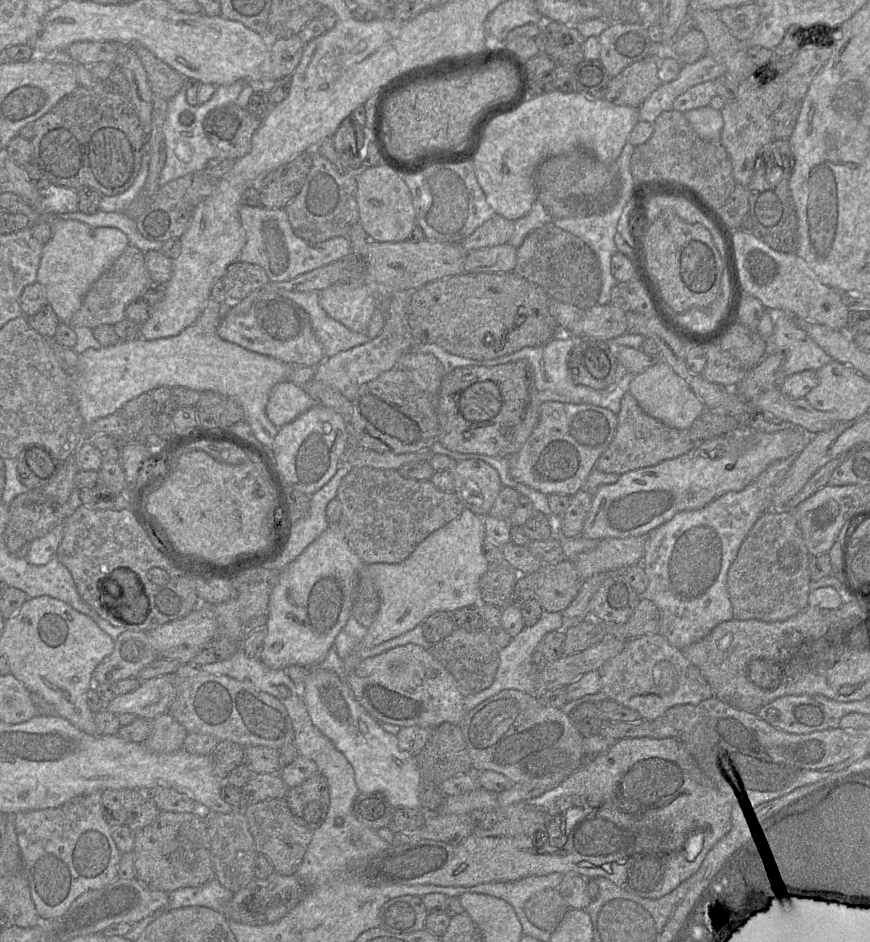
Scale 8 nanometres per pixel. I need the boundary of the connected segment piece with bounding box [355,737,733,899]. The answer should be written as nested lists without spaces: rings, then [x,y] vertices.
[[[649,737],[625,738],[616,741],[609,750],[585,762],[565,781],[544,794],[496,810],[497,824],[489,830],[475,828],[473,832],[459,844],[448,844],[442,841],[417,839],[408,845],[391,846],[376,856],[363,859],[355,869],[356,878],[365,884],[396,883],[404,885],[463,886],[470,887],[484,883],[512,882],[528,876],[542,876],[554,872],[561,874],[579,874],[584,878],[603,877],[612,881],[621,889],[637,896],[657,899],[693,875],[700,867],[709,850],[731,829],[733,805],[715,788],[706,774],[699,767],[691,753],[682,742],[674,738],[655,739]]]

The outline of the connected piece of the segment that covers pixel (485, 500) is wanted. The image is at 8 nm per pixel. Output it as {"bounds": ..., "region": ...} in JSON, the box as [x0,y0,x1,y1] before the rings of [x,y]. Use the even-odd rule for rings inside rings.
{"bounds":[451,460,503,515],"region":[[[458,460],[451,469],[453,493],[475,515],[489,514],[503,485],[498,472],[479,460]]]}

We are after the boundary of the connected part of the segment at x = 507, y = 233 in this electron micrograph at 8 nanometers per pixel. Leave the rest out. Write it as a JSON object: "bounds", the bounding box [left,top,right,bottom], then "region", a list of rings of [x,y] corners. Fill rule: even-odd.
{"bounds":[459,214,514,251],"region":[[[494,214],[459,243],[466,251],[506,244],[513,236],[514,222]]]}

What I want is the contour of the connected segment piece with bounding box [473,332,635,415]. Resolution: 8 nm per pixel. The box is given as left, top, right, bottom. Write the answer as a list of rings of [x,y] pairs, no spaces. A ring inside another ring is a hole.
[[[561,332],[545,345],[539,347],[525,347],[512,354],[495,359],[481,360],[479,363],[474,363],[473,367],[493,367],[509,362],[526,361],[532,369],[536,389],[540,391],[540,393],[544,393],[548,396],[546,400],[559,400],[561,402],[573,404],[591,404],[606,408],[617,415],[620,411],[622,397],[629,392],[630,383],[635,375],[631,374],[622,364],[617,363],[614,381],[605,389],[596,390],[574,384],[567,368],[567,358],[577,340],[577,337]]]

